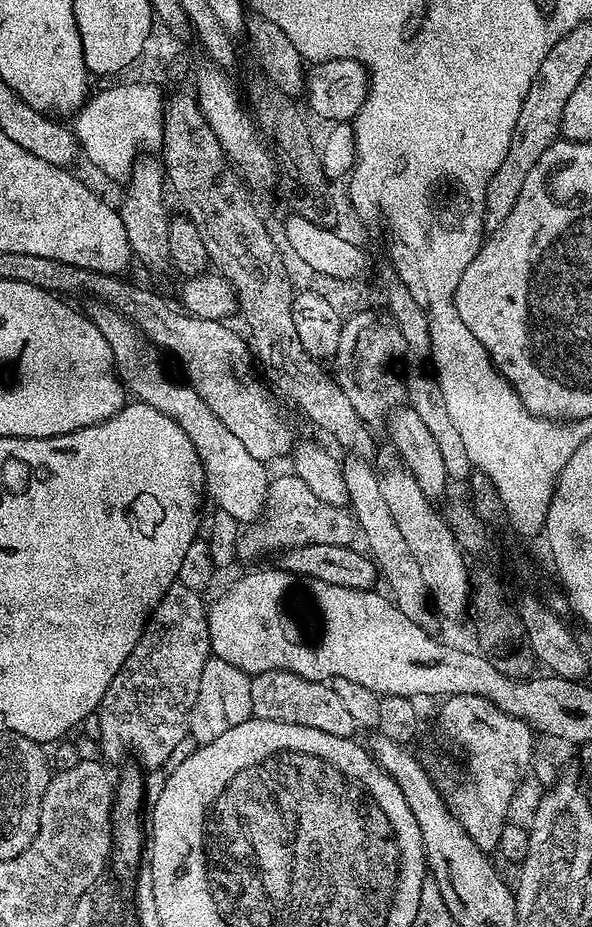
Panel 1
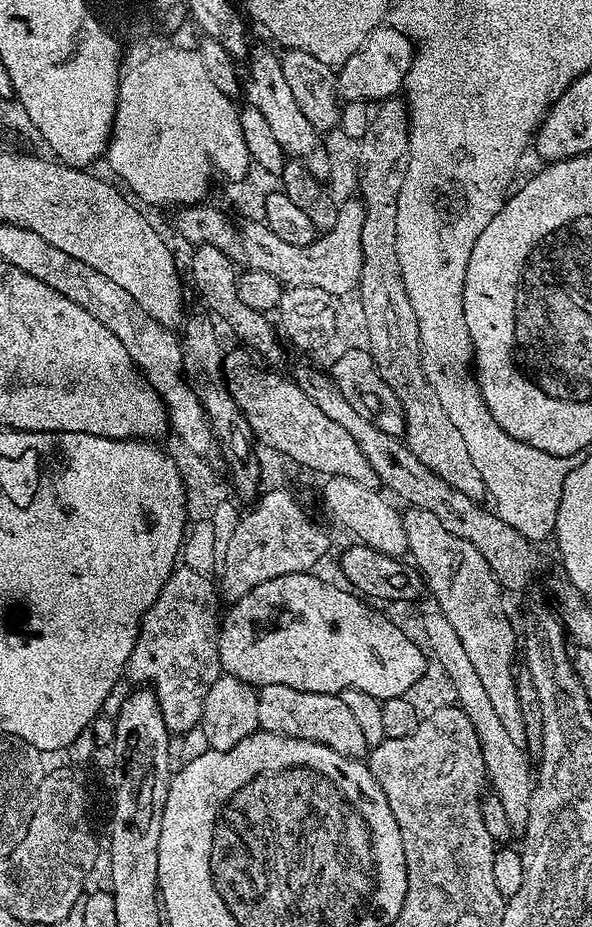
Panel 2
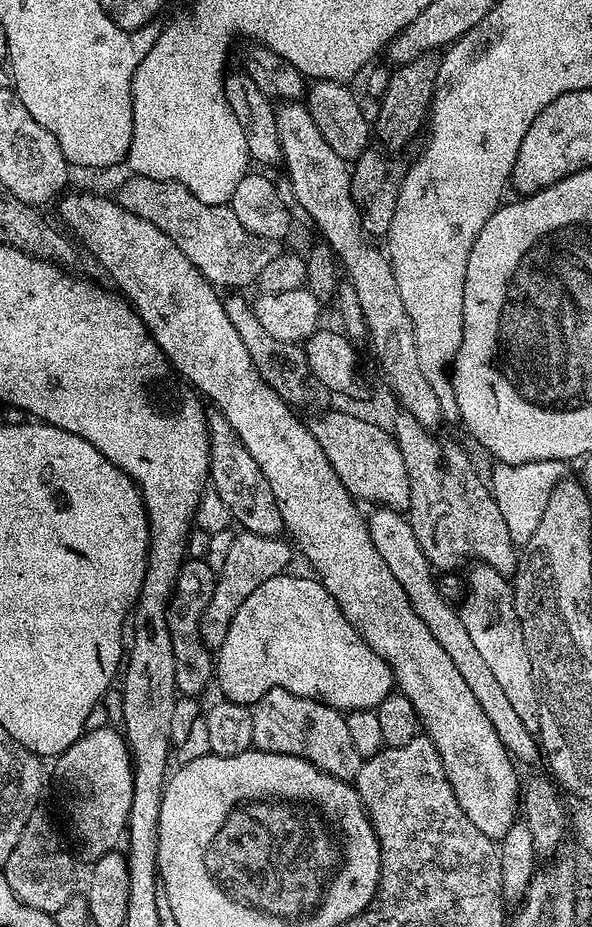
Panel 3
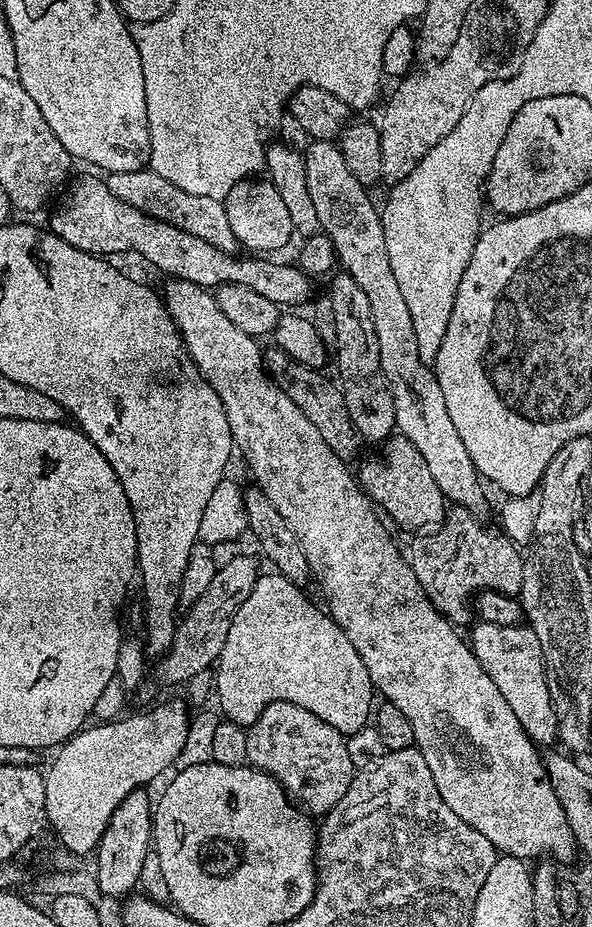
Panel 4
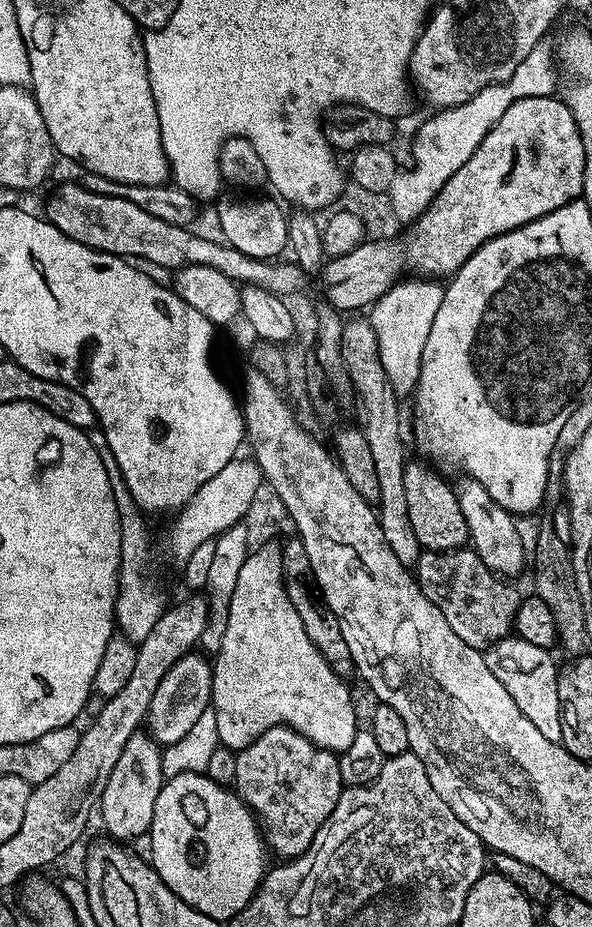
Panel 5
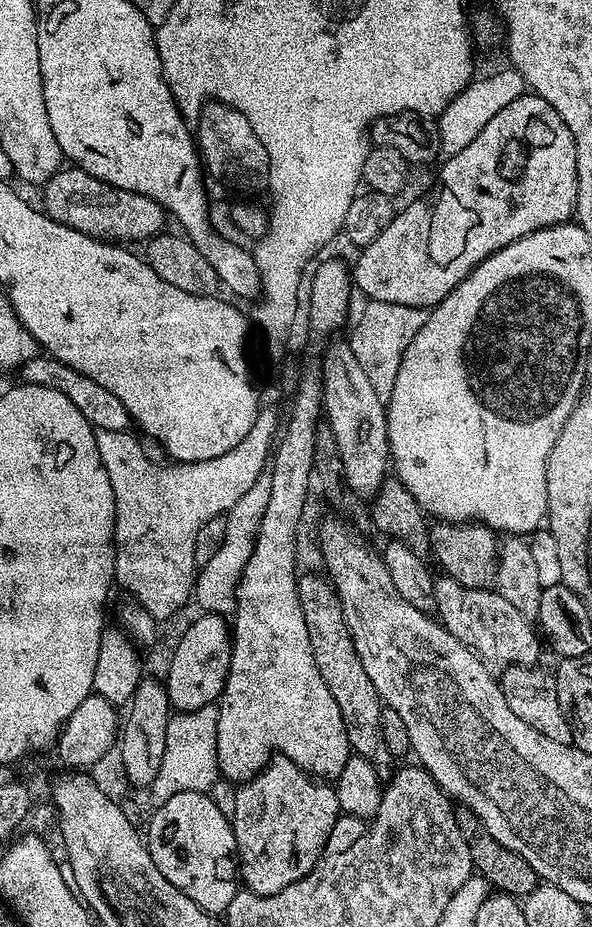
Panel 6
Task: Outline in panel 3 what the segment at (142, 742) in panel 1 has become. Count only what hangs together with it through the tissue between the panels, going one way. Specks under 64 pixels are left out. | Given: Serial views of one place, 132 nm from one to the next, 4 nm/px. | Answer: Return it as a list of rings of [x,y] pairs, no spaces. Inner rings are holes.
[[[188,558],[178,570],[172,601],[168,603],[168,629],[174,642],[174,666],[176,667],[177,693],[196,696],[214,680],[214,656],[204,647],[200,636],[202,614],[214,594],[217,572],[209,566],[207,559]]]

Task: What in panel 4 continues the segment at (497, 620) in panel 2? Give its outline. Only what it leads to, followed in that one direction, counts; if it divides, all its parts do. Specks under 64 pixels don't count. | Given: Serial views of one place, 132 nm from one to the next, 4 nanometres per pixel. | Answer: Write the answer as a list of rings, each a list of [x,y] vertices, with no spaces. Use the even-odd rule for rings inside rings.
[[[477,623],[470,635],[472,653],[478,658],[482,670],[498,686],[502,698],[514,710],[514,718],[522,726],[522,730],[537,746],[552,746],[557,743],[556,715],[550,702],[550,690],[546,686],[546,670],[542,658],[542,642],[538,642],[538,634],[530,626],[494,626]]]

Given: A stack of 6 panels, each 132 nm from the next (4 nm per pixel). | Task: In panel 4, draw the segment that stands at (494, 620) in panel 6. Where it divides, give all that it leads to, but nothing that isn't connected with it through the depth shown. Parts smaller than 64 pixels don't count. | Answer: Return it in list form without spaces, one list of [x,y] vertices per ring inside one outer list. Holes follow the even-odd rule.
[[[453,507],[435,530],[417,535],[420,537],[406,552],[406,559],[428,601],[457,626],[463,626],[468,619],[473,619],[474,612],[470,605],[477,592],[494,590],[519,597],[522,590],[525,553],[504,532],[491,532],[472,516],[475,515],[467,508]]]

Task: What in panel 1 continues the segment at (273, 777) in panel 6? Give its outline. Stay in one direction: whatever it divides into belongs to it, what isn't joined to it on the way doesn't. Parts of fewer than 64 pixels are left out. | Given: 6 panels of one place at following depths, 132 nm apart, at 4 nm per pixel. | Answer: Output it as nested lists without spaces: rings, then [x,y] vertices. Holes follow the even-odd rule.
[[[282,670],[257,672],[252,676],[250,702],[253,717],[257,720],[281,720],[322,730],[322,734],[349,738],[355,737],[358,732],[354,717],[346,711],[346,706],[338,699],[338,694],[334,694],[331,683],[322,680],[307,680],[293,672]]]

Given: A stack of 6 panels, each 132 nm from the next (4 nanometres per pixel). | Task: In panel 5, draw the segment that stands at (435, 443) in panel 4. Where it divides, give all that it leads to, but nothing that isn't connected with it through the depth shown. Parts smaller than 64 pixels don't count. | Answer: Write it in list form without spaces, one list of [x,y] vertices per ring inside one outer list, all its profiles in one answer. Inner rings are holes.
[[[471,478],[455,481],[454,488],[458,498],[458,506],[462,506],[462,516],[468,524],[468,536],[472,551],[486,562],[491,572],[501,578],[516,578],[524,568],[524,563],[529,563],[530,552],[523,548],[522,539],[518,536],[517,517],[506,511],[482,486],[482,482]]]

